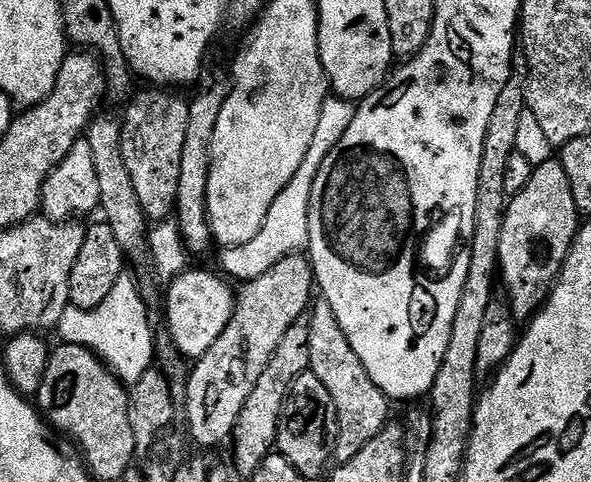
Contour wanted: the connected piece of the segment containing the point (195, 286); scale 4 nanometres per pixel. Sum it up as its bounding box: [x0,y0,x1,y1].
[165,269,234,360]

